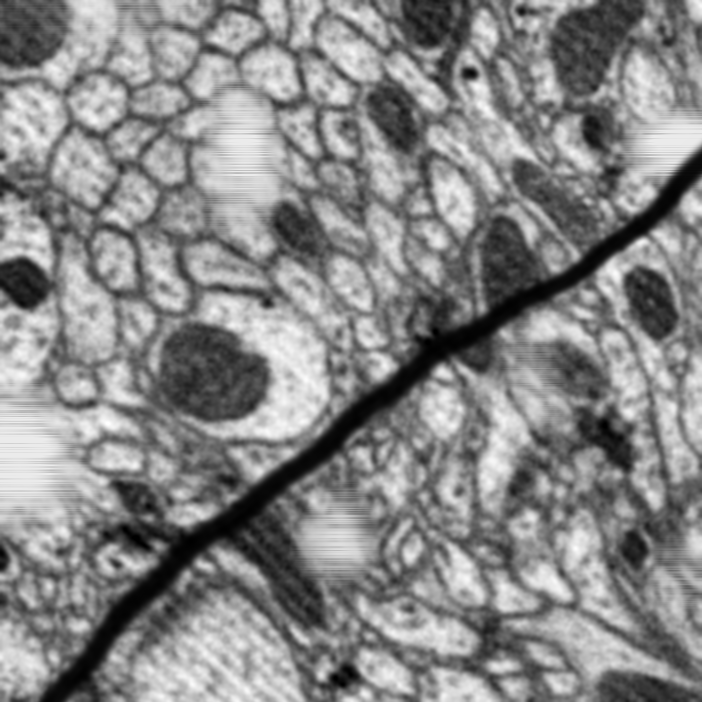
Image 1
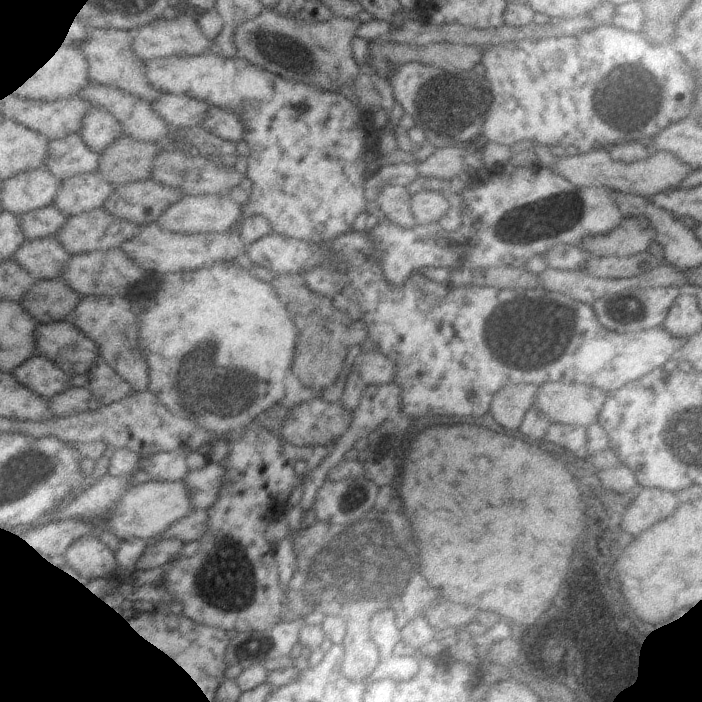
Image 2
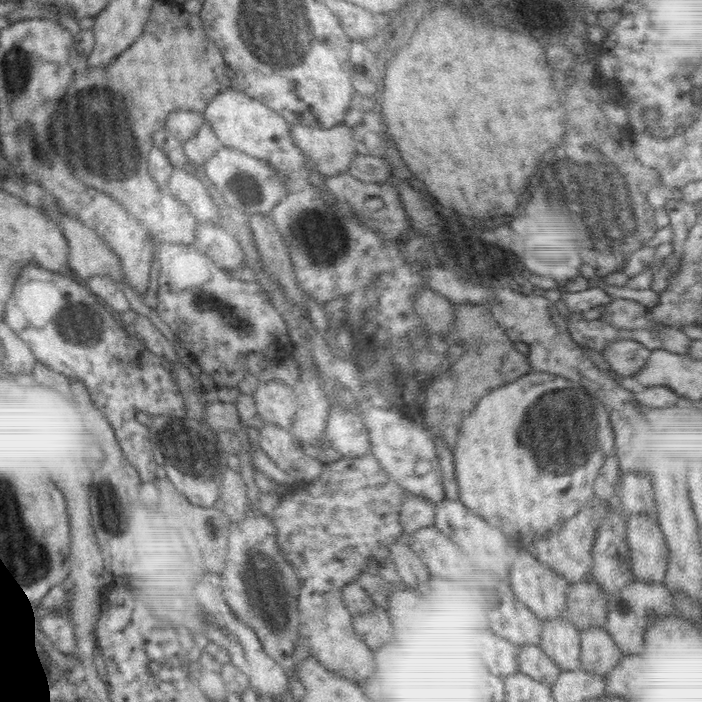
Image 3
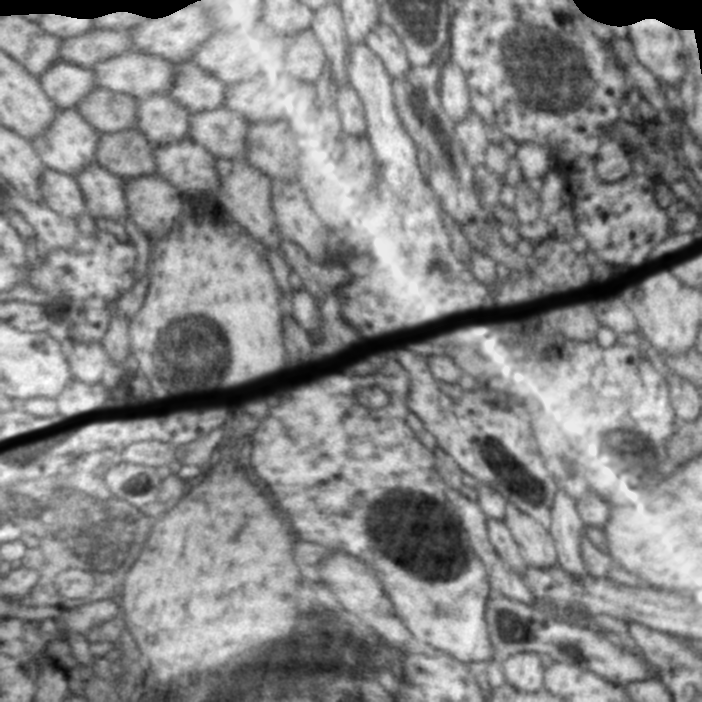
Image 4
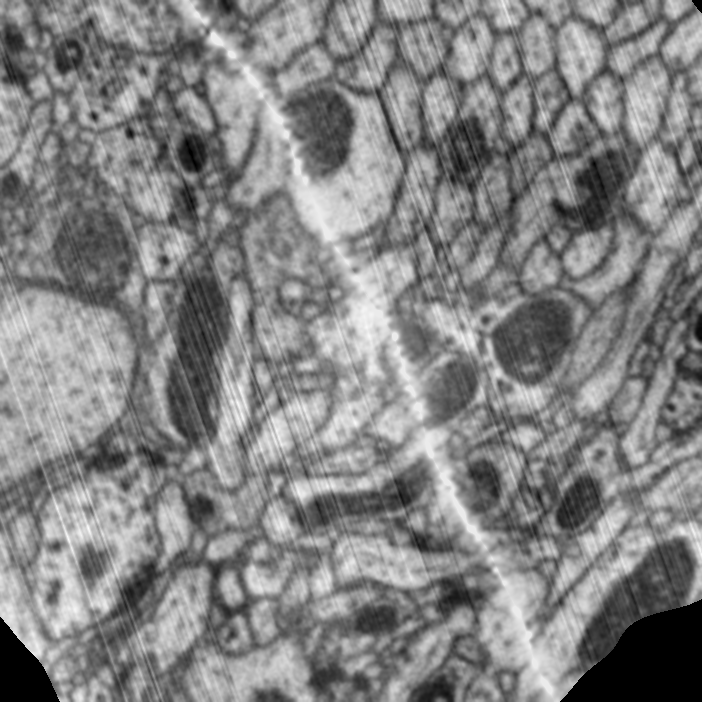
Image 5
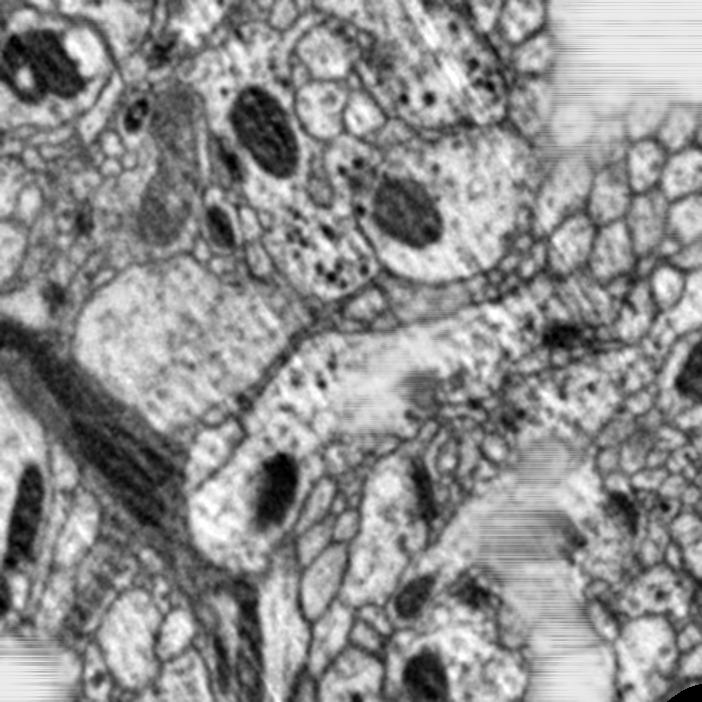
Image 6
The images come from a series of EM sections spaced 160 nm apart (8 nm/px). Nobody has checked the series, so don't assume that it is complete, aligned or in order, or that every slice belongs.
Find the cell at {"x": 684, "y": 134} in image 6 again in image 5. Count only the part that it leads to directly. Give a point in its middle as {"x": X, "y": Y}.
{"x": 537, "y": 45}

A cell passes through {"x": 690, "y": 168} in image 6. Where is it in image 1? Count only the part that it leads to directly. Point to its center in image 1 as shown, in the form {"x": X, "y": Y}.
{"x": 300, "y": 124}

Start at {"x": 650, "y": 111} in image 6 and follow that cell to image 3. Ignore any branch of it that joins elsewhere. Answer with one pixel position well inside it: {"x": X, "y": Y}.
{"x": 532, "y": 660}

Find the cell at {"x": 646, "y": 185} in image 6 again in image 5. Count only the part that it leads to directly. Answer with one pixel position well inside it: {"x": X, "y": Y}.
{"x": 517, "y": 117}

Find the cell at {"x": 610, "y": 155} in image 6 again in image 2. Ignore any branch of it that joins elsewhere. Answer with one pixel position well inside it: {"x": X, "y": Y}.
{"x": 82, "y": 233}

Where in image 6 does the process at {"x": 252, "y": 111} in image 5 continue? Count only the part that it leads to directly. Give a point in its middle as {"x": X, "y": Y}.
{"x": 330, "y": 50}

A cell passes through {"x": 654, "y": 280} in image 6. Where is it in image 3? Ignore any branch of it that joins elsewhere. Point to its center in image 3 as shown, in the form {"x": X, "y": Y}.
{"x": 373, "y": 627}

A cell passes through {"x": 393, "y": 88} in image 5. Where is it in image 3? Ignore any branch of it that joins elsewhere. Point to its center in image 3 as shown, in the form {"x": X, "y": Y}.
{"x": 568, "y": 547}

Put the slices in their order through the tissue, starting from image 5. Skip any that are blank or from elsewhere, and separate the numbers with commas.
5, 1, 3, 2, 4, 6

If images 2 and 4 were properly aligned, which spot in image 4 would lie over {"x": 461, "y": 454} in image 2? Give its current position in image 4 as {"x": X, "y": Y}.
{"x": 243, "y": 542}

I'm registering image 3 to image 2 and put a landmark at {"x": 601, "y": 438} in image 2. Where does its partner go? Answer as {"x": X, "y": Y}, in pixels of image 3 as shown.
{"x": 341, "y": 110}

